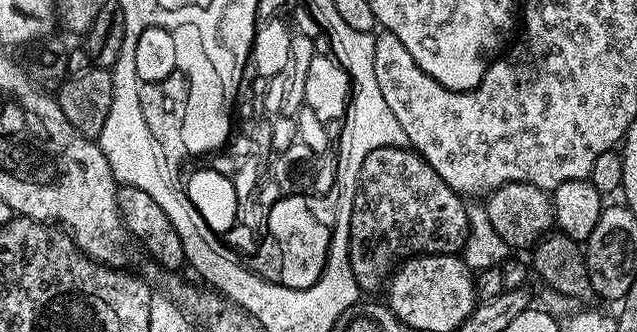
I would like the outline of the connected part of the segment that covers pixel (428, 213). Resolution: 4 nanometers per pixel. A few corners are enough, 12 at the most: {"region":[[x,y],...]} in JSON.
{"region":[[415,150],[366,154],[348,261],[376,292],[468,243],[465,201]]}

